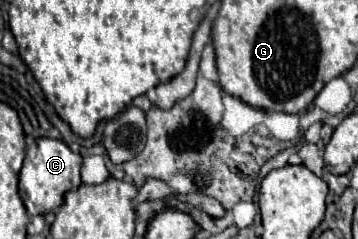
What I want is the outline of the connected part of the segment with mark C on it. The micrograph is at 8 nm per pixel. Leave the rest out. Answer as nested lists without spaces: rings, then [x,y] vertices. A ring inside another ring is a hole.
[[[36,138],[34,146],[26,148],[24,166],[20,170],[20,198],[28,210],[28,214],[46,214],[58,208],[64,200],[64,192],[74,190],[82,184],[80,180],[82,156],[72,152],[62,140],[52,138]]]

